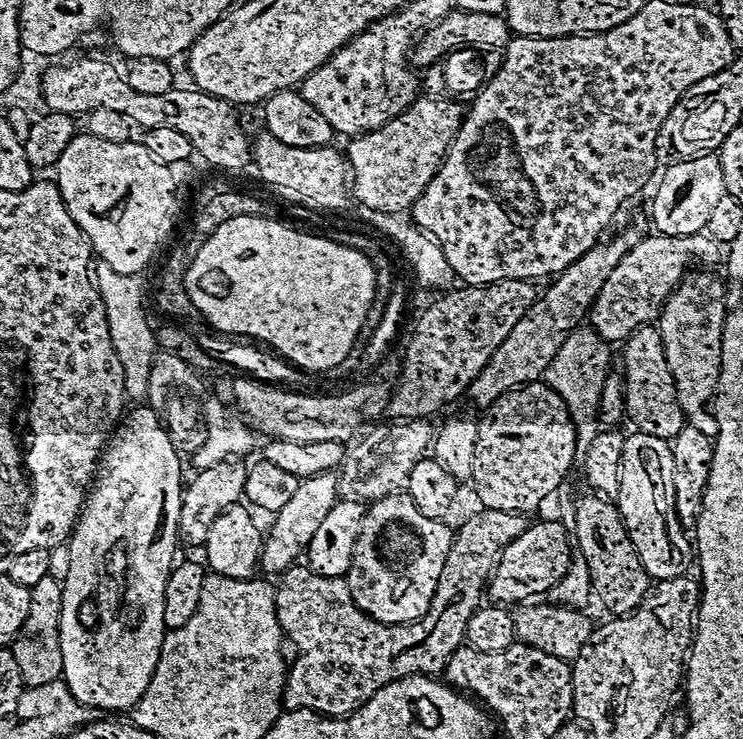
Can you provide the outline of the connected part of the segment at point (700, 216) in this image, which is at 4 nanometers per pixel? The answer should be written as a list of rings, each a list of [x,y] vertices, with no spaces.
[[[719,155],[689,156],[687,160],[667,165],[663,171],[659,173],[660,181],[659,176],[655,181],[656,193],[652,196],[652,228],[670,236],[703,233],[718,198],[726,195]]]

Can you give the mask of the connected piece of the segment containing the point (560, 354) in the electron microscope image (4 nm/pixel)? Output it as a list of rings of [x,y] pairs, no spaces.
[[[577,326],[562,342],[542,377],[543,383],[550,385],[568,407],[572,424],[576,428],[576,447],[580,450],[590,446],[590,442],[602,428],[599,420],[599,396],[602,394],[602,382],[610,371],[608,363],[612,360],[611,350],[610,344],[594,329]]]

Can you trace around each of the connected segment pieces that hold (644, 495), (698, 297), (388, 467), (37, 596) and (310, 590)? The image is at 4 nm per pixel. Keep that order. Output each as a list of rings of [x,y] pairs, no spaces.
[[[639,430],[633,433],[633,436],[625,435],[620,448],[620,473],[614,503],[620,509],[624,528],[649,577],[653,581],[678,578],[685,575],[687,568],[684,567],[688,564],[688,556],[690,560],[690,552],[689,549],[687,552],[684,548],[672,548],[672,524],[668,515],[672,512],[676,491],[672,485],[669,441]]]
[[[712,270],[689,271],[669,294],[658,319],[666,366],[670,366],[685,421],[710,437],[715,437],[716,434],[714,401],[722,366],[726,311],[726,284],[721,277],[720,280]]]
[[[396,418],[391,422],[393,424],[377,423],[373,432],[347,445],[344,462],[338,469],[338,492],[343,499],[371,502],[393,495],[399,484],[400,487],[407,485],[411,468],[429,451],[434,432],[428,429],[427,419]]]
[[[47,575],[42,578],[42,582],[38,582],[31,588],[30,604],[24,624],[20,628],[19,635],[10,645],[14,658],[18,662],[18,670],[29,688],[46,686],[46,682],[61,679],[64,670],[60,649],[61,587],[61,581],[57,577]]]
[[[484,508],[479,510],[459,529],[455,529],[452,545],[450,550],[444,556],[444,563],[440,566],[440,572],[436,576],[436,589],[430,598],[430,606],[416,620],[411,620],[408,624],[383,624],[378,622],[372,616],[368,616],[357,606],[353,600],[350,590],[348,589],[347,579],[339,576],[323,576],[311,570],[304,572],[296,572],[295,567],[288,568],[284,572],[279,573],[278,579],[275,581],[276,590],[276,617],[280,623],[280,631],[290,643],[296,647],[296,657],[291,657],[290,663],[286,668],[284,678],[284,690],[282,695],[283,707],[287,710],[298,710],[305,708],[311,712],[318,712],[322,716],[347,716],[356,711],[361,704],[364,704],[375,694],[382,686],[386,686],[391,680],[401,680],[403,676],[419,676],[421,674],[438,674],[443,671],[444,665],[448,663],[448,659],[461,647],[464,639],[464,631],[466,630],[466,622],[470,618],[470,614],[474,614],[477,608],[481,607],[483,597],[486,592],[486,583],[488,577],[494,567],[496,557],[500,549],[505,548],[507,544],[514,538],[518,538],[518,534],[522,534],[526,527],[526,520],[519,512],[503,512],[502,510],[494,510],[493,508]]]

